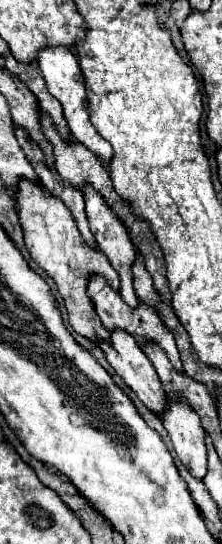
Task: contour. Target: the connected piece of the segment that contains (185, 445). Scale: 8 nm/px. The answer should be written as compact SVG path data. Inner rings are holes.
M170 401L166 413L162 413L162 423L168 431L178 459L196 479L202 481L206 473L206 433L200 425L198 415L190 409L188 403L180 401L178 405L178 401Z

